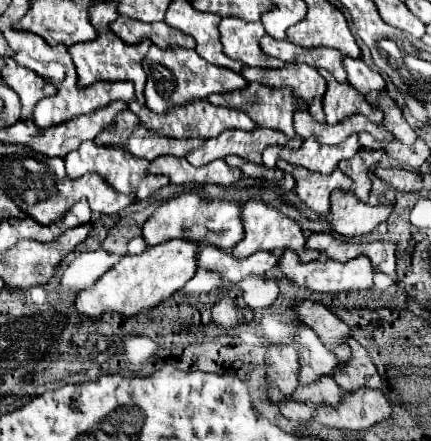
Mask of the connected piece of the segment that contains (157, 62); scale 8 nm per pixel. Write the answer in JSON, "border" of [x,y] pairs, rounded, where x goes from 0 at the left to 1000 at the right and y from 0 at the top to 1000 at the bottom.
{"border":[[[350,104],[341,136],[332,136],[332,154],[341,163],[341,195],[336,195],[341,245],[364,259],[387,259],[401,245],[443,236],[448,227],[480,222],[494,209],[527,213],[527,209],[559,204],[573,195],[559,168],[531,163],[527,154],[494,150],[480,136],[462,132],[452,113],[429,113],[429,109],[401,109],[401,113],[378,118],[374,109]]]}

